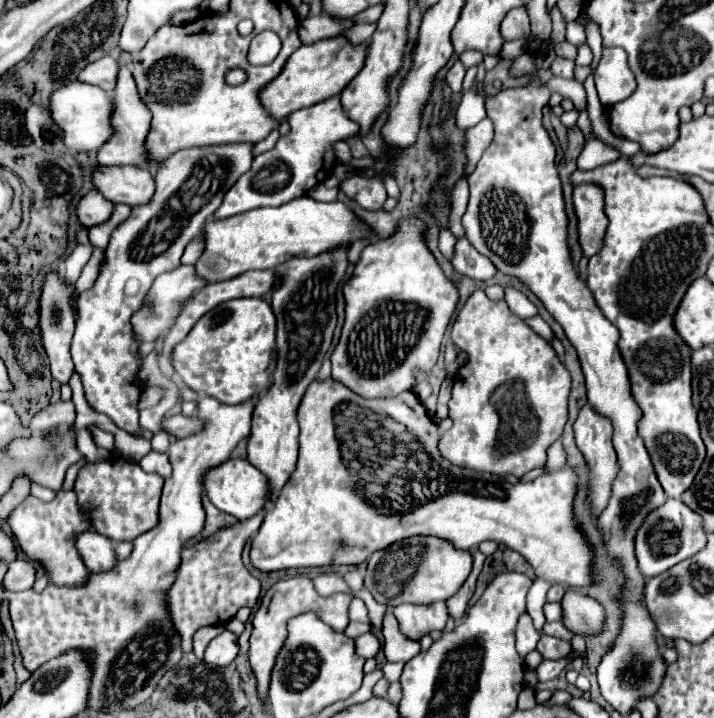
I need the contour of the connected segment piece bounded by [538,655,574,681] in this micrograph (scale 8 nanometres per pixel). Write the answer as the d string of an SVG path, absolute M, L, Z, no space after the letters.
M562 657L560 661L542 661L542 665L538 667L538 679L540 681L550 681L554 677L558 677L562 673L562 669L566 669L570 663L574 661L574 657Z

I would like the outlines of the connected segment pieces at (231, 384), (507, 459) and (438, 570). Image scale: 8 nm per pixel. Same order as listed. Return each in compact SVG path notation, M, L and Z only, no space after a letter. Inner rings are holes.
M232 299L208 311L188 337L172 349L176 375L196 393L206 393L222 403L242 403L270 385L270 359L276 347L276 319L264 299Z
M476 289L468 301L464 303L464 307L458 311L458 317L452 325L452 341L468 355L468 361L458 369L456 373L456 379L454 379L454 385L452 385L452 399L448 403L448 417L452 419L452 427L440 437L438 441L438 449L440 449L440 455L450 461L452 465L462 465L462 467L468 467L468 469L476 469L476 471L484 471L484 473L492 473L492 475L498 475L498 477L506 477L506 475L516 475L516 477L522 477L526 475L528 471L536 469L538 465L544 465L546 463L546 449L556 441L560 439L562 435L562 429L564 429L564 423L568 419L568 393L570 393L570 373L568 369L560 363L556 351L538 335L534 333L520 317L516 317L506 301L492 301L486 297L486 293L482 289Z
M408 537L390 547L376 551L368 559L364 575L364 587L372 597L386 605L396 607L400 603L428 605L434 601L446 601L452 597L472 571L472 553L456 549L450 541L438 537Z

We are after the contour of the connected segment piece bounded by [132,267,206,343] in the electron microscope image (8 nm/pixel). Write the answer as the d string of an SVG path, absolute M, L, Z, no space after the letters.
M178 267L174 271L168 271L168 273L162 273L150 293L148 293L148 301L144 301L144 309L140 309L140 313L136 313L136 317L132 317L132 333L134 337L144 343L144 341L154 341L158 339L164 331L168 331L168 327L172 325L174 317L178 315L180 311L180 305L182 301L186 301L194 291L202 289L206 283L196 275L196 271L192 267Z

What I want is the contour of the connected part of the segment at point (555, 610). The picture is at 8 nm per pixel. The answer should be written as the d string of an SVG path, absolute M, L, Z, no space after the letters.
M546 603L544 615L546 615L546 621L562 621L562 605L560 603Z

